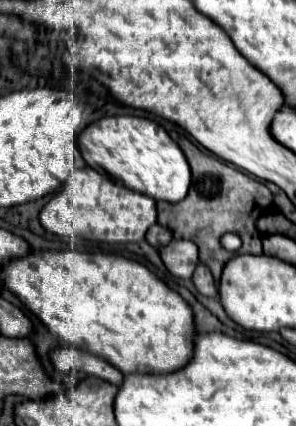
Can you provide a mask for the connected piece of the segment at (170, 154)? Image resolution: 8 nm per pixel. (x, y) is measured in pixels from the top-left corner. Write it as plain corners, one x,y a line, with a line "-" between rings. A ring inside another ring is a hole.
130,115
102,117
84,129
84,137
80,133
78,147
84,149
88,167
104,171
112,181
150,195
154,201
178,203
190,189
190,165
182,149
156,121

